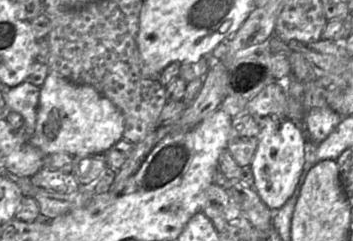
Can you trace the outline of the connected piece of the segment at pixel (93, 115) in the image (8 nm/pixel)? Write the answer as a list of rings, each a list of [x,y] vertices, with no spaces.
[[[49,70],[40,88],[36,128],[30,144],[43,154],[104,154],[122,139],[123,130],[124,117],[111,100],[93,86],[73,83]]]

